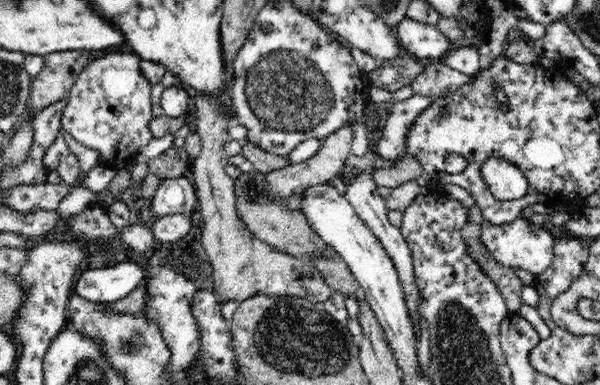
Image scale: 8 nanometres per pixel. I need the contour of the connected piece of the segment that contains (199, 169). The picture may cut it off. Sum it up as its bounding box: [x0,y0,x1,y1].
[193,94,332,304]

